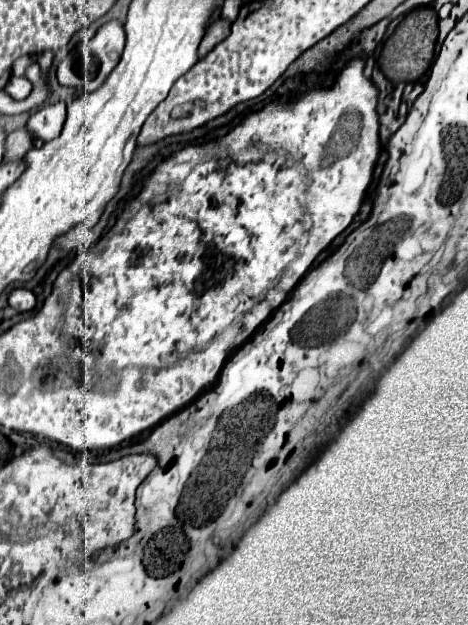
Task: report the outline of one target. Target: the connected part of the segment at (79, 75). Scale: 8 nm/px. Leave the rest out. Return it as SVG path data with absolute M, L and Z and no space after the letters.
M111 20L107 24L103 24L97 34L87 40L85 44L81 44L79 48L75 48L67 60L63 60L57 66L57 78L61 86L75 86L77 90L83 92L93 92L95 88L99 88L103 84L103 80L109 76L109 72L113 70L113 64L119 62L121 52L125 46L125 32L123 32L123 24L117 20Z

